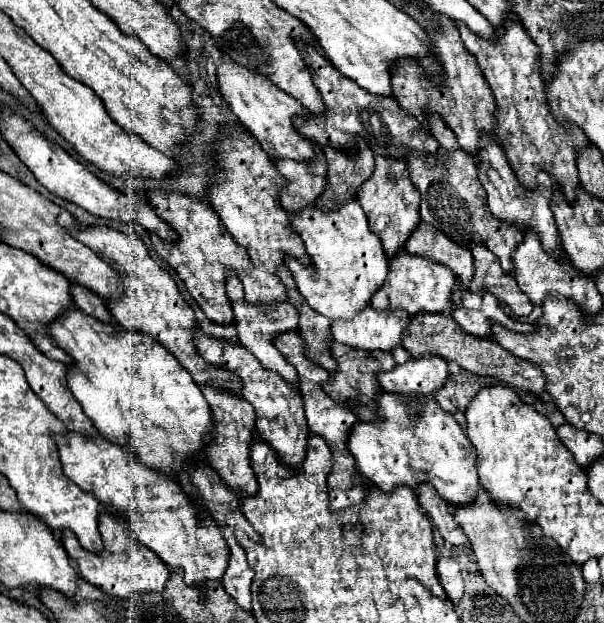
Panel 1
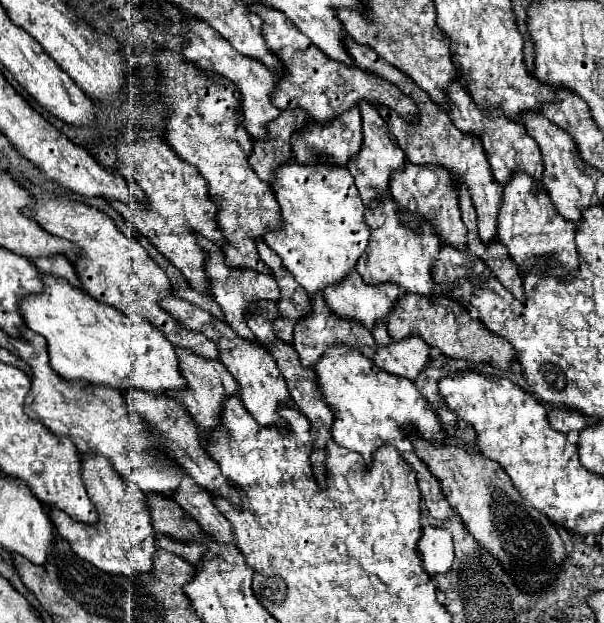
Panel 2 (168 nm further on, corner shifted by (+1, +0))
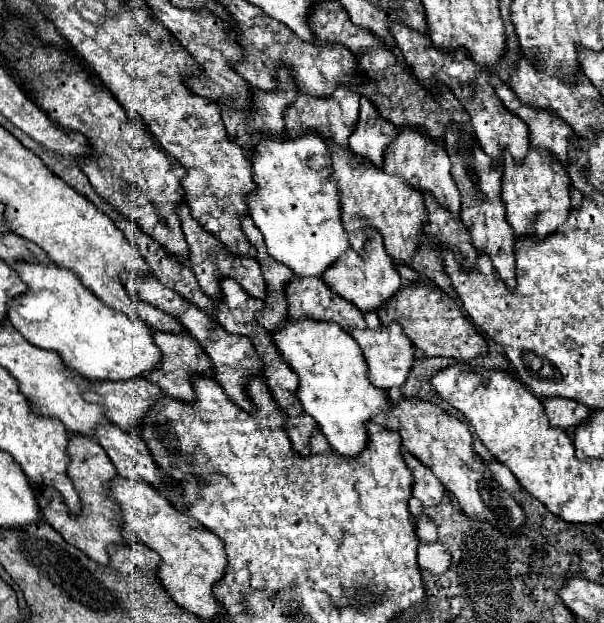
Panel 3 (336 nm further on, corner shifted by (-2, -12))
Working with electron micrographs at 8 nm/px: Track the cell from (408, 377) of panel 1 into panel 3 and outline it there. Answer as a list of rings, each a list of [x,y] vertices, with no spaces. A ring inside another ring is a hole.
[[[390,324],[390,326],[380,326],[376,330],[370,328],[354,328],[350,336],[358,342],[362,356],[368,364],[368,378],[374,386],[380,386],[382,390],[388,390],[392,386],[402,386],[408,378],[408,372],[414,362],[414,346],[412,342],[402,334],[400,324]]]

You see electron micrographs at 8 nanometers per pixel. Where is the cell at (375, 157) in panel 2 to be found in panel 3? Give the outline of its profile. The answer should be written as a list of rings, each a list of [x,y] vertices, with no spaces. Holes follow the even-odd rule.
[[[364,96],[360,100],[358,124],[350,136],[352,152],[382,166],[384,150],[394,140],[396,140],[396,126],[390,124],[386,118],[378,116],[374,104],[370,104],[370,100],[366,100]]]

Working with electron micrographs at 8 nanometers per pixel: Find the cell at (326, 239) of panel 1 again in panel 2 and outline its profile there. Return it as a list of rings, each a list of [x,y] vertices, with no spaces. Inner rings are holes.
[[[287,164],[279,168],[277,180],[273,184],[275,198],[281,206],[281,218],[283,218],[283,230],[269,232],[263,236],[265,244],[279,254],[283,260],[283,266],[293,274],[293,278],[305,288],[305,292],[313,298],[317,294],[323,294],[327,286],[339,284],[345,280],[357,266],[359,258],[365,254],[371,230],[365,224],[365,204],[357,192],[357,186],[353,182],[353,176],[347,168],[331,168],[331,166],[299,166],[299,164]]]

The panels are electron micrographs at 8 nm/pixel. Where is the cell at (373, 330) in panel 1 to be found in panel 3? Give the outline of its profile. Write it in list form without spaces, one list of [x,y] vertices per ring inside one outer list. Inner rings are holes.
[[[370,232],[370,244],[366,244],[366,256],[358,256],[352,248],[342,254],[342,260],[338,264],[332,264],[326,270],[326,276],[322,280],[342,298],[350,300],[354,306],[358,306],[362,312],[366,310],[378,310],[390,296],[394,296],[400,290],[400,276],[394,266],[394,260],[386,256],[386,250],[382,248],[382,236],[376,232]]]

